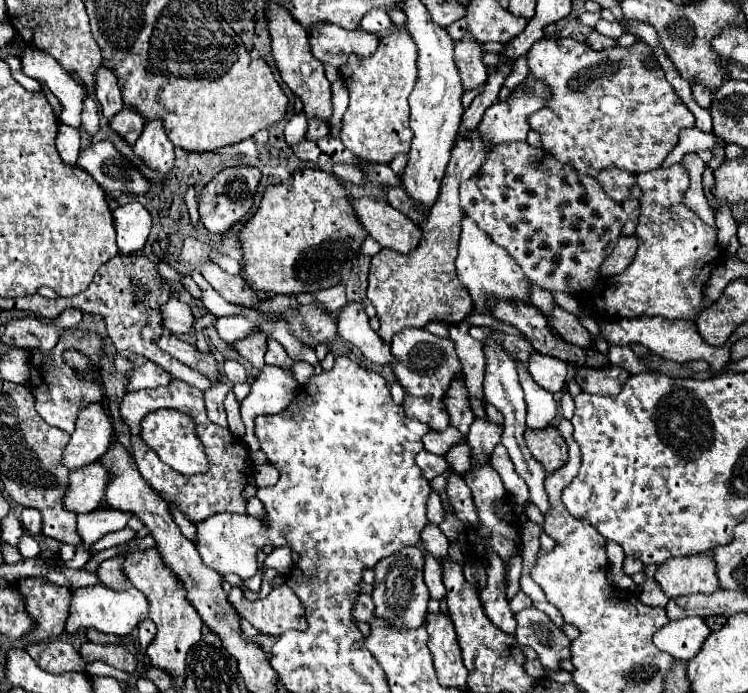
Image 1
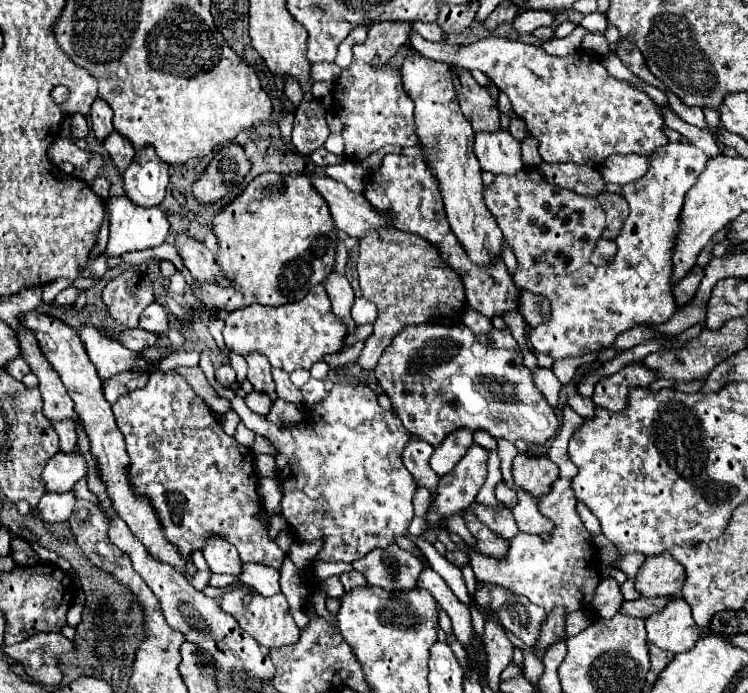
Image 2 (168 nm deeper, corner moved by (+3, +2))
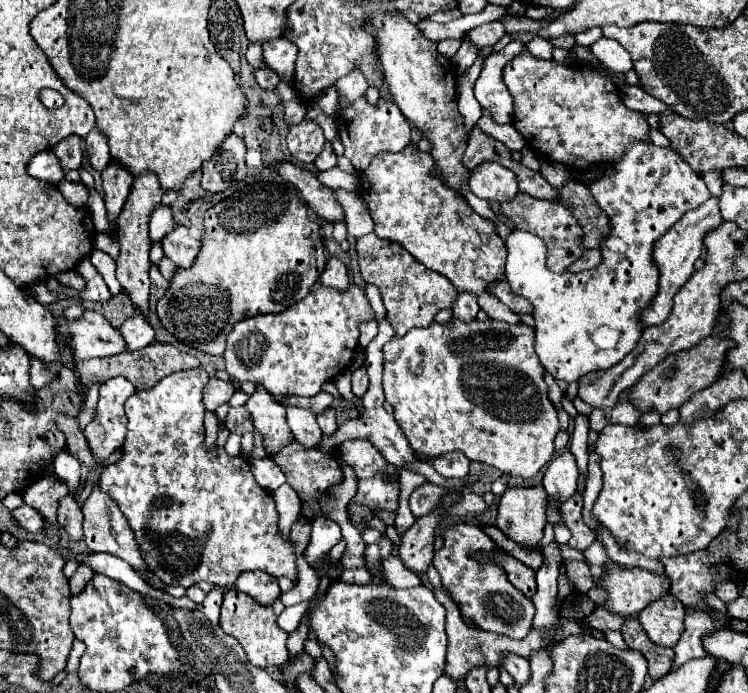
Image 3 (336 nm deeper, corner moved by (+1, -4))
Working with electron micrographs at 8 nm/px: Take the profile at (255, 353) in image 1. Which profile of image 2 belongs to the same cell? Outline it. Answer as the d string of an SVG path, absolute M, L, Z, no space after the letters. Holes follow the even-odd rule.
M250 353L246 361L248 361L248 381L254 385L256 393L268 393L268 397L276 401L278 395L276 395L276 385L268 361L264 361L264 357L258 353Z

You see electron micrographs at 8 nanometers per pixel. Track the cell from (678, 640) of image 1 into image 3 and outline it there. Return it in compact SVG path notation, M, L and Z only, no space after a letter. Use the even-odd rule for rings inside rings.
M666 595L654 603L650 603L640 615L648 637L660 647L674 647L684 631L684 605L674 595Z

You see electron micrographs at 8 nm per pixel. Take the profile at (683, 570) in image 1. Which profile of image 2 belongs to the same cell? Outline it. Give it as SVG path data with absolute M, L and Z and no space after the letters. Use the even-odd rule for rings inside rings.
M654 555L638 569L634 587L642 597L670 597L678 595L684 585L684 569L670 555Z

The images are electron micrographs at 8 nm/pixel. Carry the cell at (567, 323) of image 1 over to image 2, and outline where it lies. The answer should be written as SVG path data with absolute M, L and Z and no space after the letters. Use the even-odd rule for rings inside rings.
M520 291L520 313L530 327L536 327L550 317L550 303L542 295Z

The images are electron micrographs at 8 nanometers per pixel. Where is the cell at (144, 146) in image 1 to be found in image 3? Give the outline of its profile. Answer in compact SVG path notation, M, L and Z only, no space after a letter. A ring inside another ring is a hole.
M144 171L142 175L138 175L132 183L130 195L122 207L122 213L118 215L118 243L120 243L120 255L116 259L116 277L122 285L124 291L130 293L132 303L144 313L148 315L148 289L150 289L150 279L148 279L148 269L150 269L150 237L148 237L148 223L150 223L150 213L154 211L154 207L158 207L162 203L162 195L164 189L160 187L158 175L154 171Z

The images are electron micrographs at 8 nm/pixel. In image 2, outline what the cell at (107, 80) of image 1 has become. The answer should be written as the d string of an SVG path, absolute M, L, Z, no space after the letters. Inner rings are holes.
M102 99L94 101L92 111L90 111L90 121L92 121L92 131L94 131L98 141L104 141L108 137L108 133L114 131L114 127L112 127L112 109Z

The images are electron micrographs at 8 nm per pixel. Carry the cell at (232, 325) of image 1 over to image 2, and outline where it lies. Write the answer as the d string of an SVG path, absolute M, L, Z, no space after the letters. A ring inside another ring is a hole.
M324 285L312 287L308 297L294 301L292 305L248 305L244 309L236 309L226 315L224 325L224 341L228 349L242 357L260 353L272 367L284 369L286 373L292 373L294 369L310 369L316 361L322 361L324 355L338 353L344 347L346 333L348 329L344 329L342 321L332 313Z

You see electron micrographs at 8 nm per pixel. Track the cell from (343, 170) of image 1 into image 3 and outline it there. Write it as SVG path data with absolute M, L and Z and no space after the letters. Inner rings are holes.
M326 141L326 147L322 149L322 153L316 157L314 165L316 165L318 171L326 171L326 169L336 167L336 153L334 153L334 149L332 149L332 145L328 141Z

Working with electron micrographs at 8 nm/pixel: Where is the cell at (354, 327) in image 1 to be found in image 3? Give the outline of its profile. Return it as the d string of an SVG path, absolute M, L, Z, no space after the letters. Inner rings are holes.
M328 259L328 265L320 277L320 283L326 285L326 287L332 287L340 293L348 291L350 287L350 279L348 279L348 273L346 273L346 265L340 261L340 259Z

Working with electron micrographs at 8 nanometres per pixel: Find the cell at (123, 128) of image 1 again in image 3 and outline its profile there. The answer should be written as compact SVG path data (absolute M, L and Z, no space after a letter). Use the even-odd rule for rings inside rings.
M110 161L108 167L102 171L104 201L106 201L110 221L114 221L122 211L122 205L130 193L132 181L134 181L134 175L130 175L130 171L122 167L118 161Z

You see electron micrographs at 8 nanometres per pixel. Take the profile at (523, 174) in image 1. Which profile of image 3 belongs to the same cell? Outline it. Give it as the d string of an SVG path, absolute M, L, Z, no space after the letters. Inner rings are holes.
M518 191L512 199L500 203L500 211L502 211L504 217L508 217L514 223L514 229L534 233L544 241L544 245L546 245L546 265L548 265L550 271L564 273L586 251L582 225L578 223L574 213L568 207L564 207L560 201L554 203L554 201L546 201L546 199L536 199L528 193Z

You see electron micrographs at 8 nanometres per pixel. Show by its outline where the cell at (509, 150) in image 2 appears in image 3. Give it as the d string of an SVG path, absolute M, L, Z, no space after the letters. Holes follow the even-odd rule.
M484 161L472 171L470 189L480 199L494 199L500 203L514 197L518 191L518 179L512 169L496 161Z

